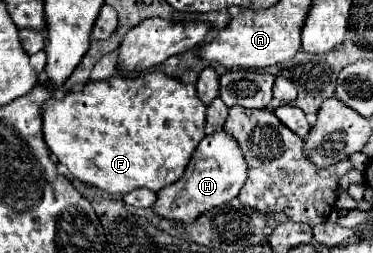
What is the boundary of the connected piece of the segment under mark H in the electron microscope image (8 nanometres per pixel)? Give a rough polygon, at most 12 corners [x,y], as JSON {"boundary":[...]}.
{"boundary":[[226,131],[206,135],[152,211],[190,223],[234,199],[248,169]]}

